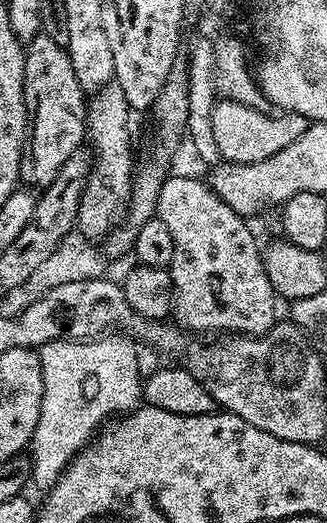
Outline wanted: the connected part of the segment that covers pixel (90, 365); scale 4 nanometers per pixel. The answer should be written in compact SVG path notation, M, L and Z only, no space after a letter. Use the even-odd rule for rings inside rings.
M107 334L86 342L77 340L54 340L38 349L43 375L41 414L33 430L29 445L31 465L30 483L40 490L52 488L59 481L59 475L67 469L67 463L91 443L96 432L108 418L126 414L132 408L140 407L143 400L143 380L139 376L139 348L130 335Z

